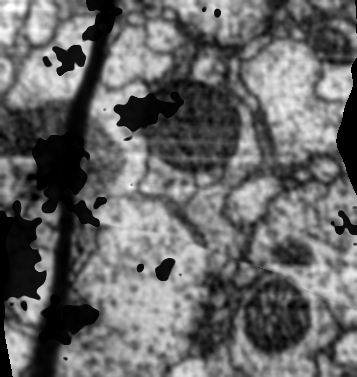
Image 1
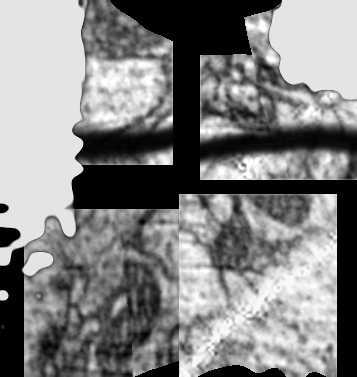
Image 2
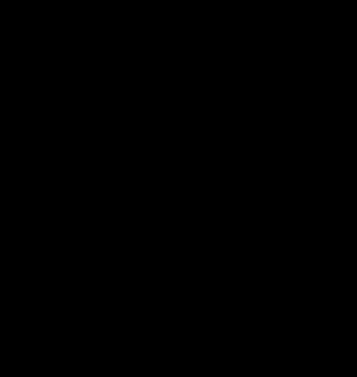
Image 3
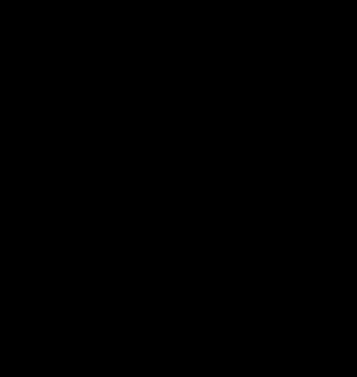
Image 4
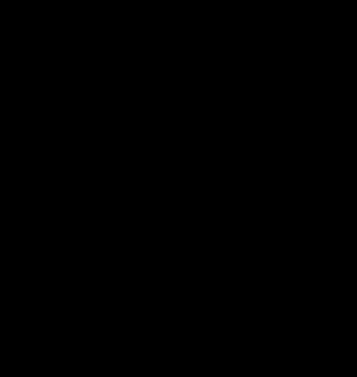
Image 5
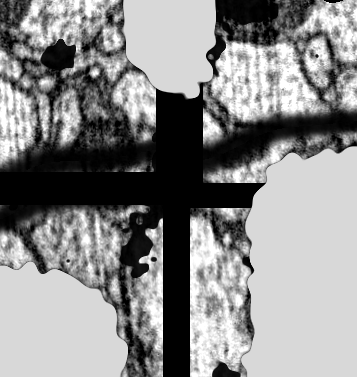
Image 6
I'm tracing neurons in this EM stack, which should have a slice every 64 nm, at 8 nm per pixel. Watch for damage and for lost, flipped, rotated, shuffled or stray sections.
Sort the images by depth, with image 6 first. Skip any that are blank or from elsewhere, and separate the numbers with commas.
6, 2, 1

